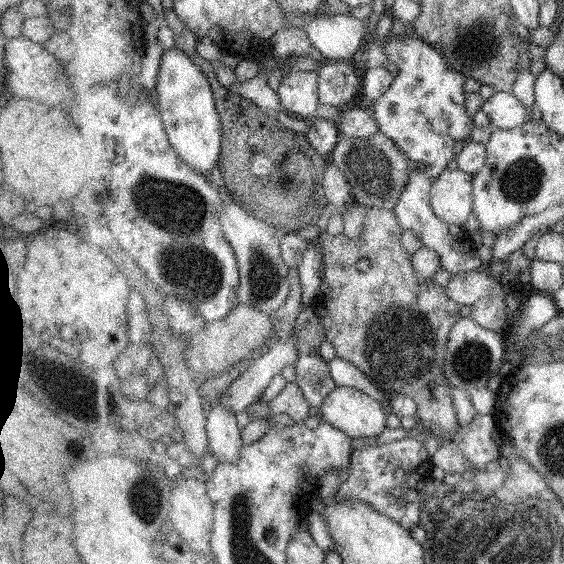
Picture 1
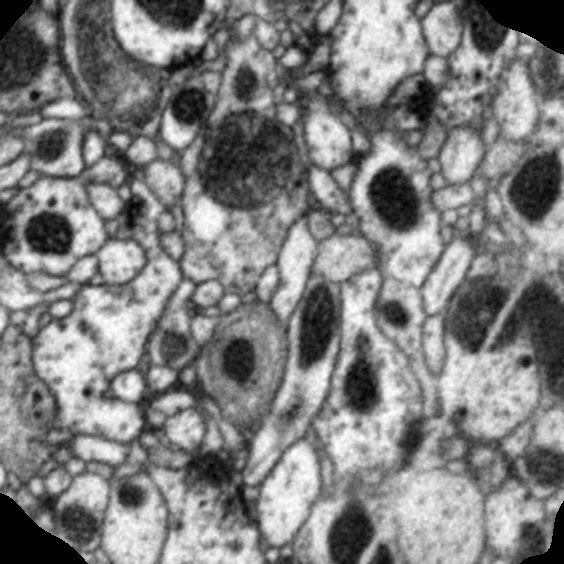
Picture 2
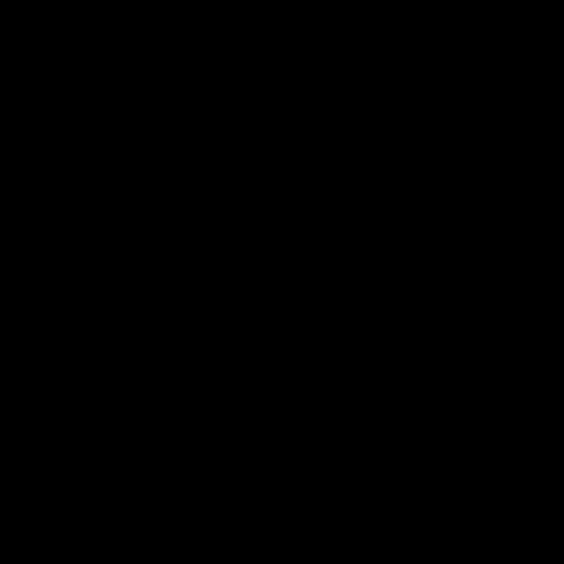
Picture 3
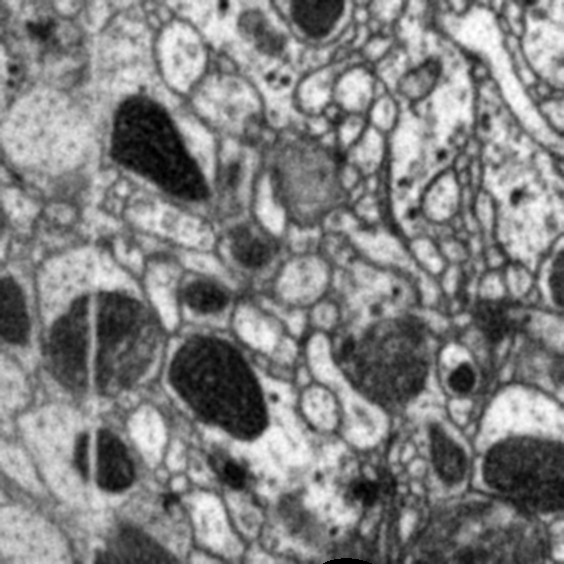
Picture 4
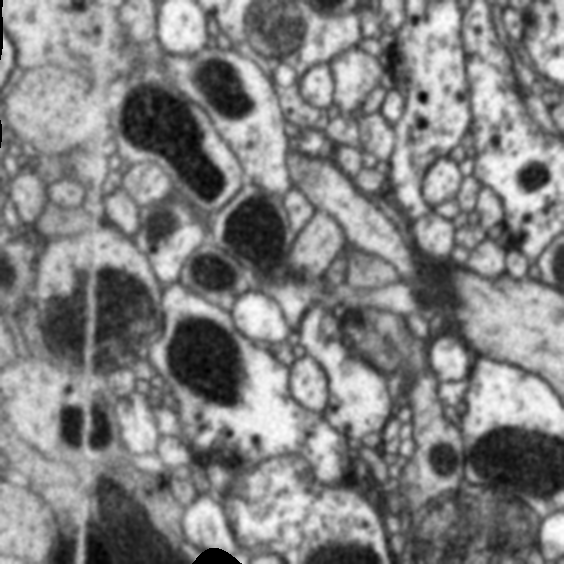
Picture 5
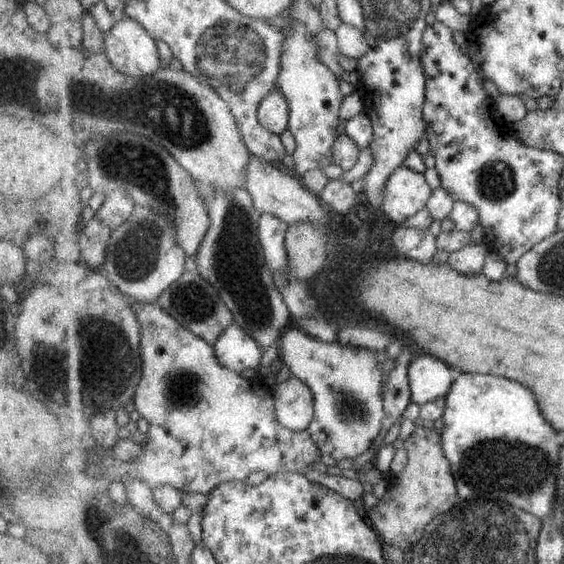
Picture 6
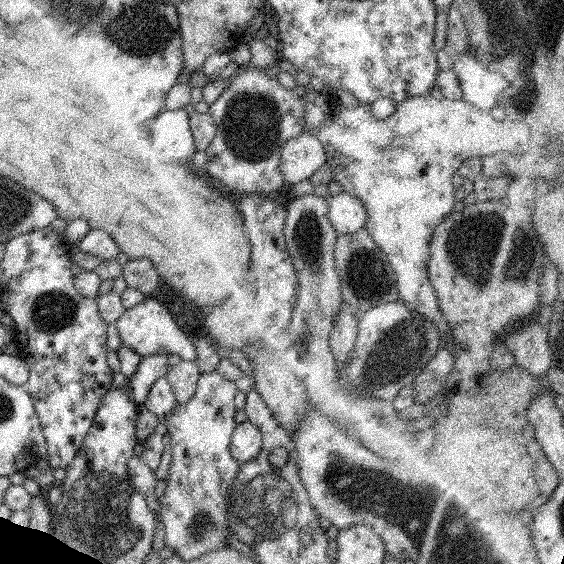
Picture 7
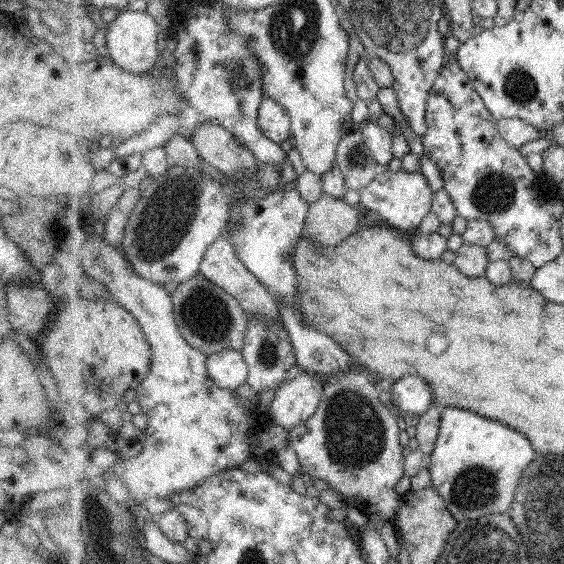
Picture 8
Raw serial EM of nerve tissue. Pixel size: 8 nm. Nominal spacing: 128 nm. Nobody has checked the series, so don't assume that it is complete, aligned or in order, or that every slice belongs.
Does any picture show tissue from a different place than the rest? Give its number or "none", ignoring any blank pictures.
none

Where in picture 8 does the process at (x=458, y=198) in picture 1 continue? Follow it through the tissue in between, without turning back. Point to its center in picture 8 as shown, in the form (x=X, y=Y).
(x=405, y=200)

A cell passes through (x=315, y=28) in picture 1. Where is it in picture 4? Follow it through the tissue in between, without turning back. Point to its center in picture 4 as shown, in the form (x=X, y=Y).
(x=478, y=31)

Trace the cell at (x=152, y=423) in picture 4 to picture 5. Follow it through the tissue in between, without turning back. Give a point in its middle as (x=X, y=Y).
(x=141, y=434)

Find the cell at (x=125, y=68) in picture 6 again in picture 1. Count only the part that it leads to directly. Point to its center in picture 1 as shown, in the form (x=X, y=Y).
(x=190, y=112)

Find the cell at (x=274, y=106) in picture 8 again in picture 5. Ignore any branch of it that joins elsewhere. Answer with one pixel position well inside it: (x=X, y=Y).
(x=318, y=86)

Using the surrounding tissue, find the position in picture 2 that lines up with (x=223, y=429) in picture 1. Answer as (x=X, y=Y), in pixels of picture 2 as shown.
(x=438, y=188)

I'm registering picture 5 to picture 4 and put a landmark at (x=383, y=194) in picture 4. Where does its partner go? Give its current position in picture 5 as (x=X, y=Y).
(x=387, y=179)

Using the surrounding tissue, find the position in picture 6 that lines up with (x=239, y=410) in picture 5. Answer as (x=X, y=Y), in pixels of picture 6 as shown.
(x=227, y=440)

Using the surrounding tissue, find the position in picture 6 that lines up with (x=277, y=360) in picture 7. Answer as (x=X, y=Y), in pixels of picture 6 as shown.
(x=266, y=197)

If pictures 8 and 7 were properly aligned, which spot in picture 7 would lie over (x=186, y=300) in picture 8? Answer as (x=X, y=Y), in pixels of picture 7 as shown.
(x=376, y=287)

